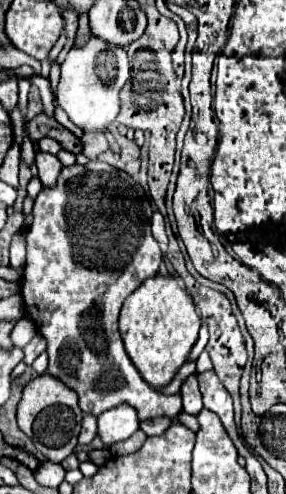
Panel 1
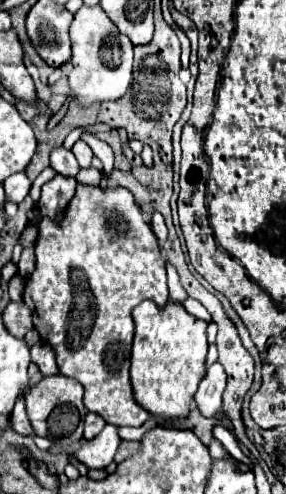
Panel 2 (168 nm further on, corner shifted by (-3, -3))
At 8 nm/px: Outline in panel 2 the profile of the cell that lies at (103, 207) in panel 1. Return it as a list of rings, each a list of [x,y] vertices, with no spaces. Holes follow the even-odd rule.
[[[77,183],[77,191],[75,197],[67,203],[67,209],[63,211],[61,219],[51,219],[51,217],[43,217],[39,223],[39,237],[35,243],[35,269],[33,273],[27,277],[25,283],[25,291],[23,291],[23,301],[25,305],[33,311],[33,325],[39,331],[41,339],[47,341],[57,357],[57,367],[59,373],[65,377],[71,377],[75,381],[79,381],[85,389],[85,407],[97,415],[101,415],[107,423],[115,423],[115,425],[131,425],[131,427],[141,427],[147,419],[151,419],[153,415],[145,409],[139,407],[139,403],[133,397],[133,387],[131,387],[131,377],[129,377],[129,355],[131,355],[131,341],[133,341],[133,319],[131,319],[131,309],[135,305],[139,305],[145,299],[155,301],[157,305],[163,305],[167,301],[167,277],[165,277],[165,261],[161,257],[161,247],[157,243],[155,233],[151,231],[151,225],[145,221],[143,211],[137,207],[135,197],[129,189],[125,187],[115,187],[115,189],[103,189],[103,187],[93,187],[93,185],[83,185]]]

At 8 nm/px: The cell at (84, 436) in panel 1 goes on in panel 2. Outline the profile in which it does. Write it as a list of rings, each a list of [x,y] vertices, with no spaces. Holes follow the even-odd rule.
[[[87,413],[87,417],[85,417],[85,439],[93,439],[101,429],[105,427],[105,421],[103,421],[103,417],[99,417],[99,415],[95,415],[95,413]]]

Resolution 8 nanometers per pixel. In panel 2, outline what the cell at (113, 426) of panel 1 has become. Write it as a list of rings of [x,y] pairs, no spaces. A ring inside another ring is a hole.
[[[107,423],[103,431],[95,439],[87,441],[75,455],[89,469],[103,469],[113,461],[119,443],[121,443],[119,427],[113,423]]]

